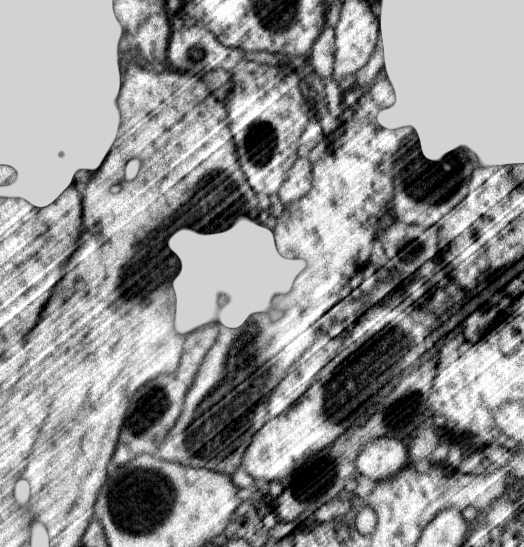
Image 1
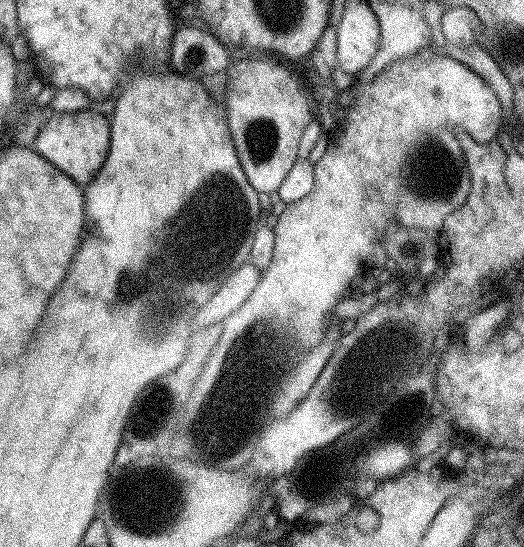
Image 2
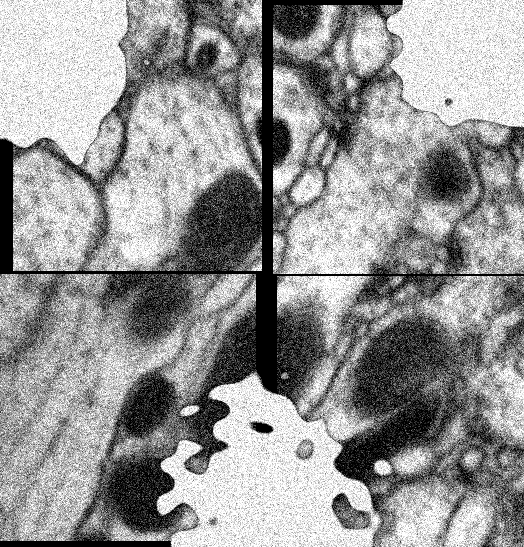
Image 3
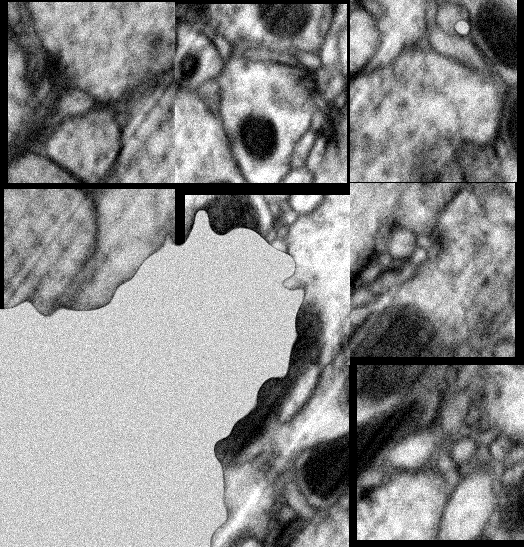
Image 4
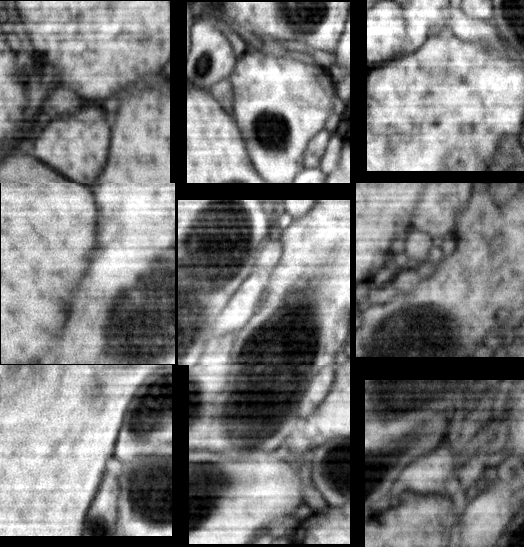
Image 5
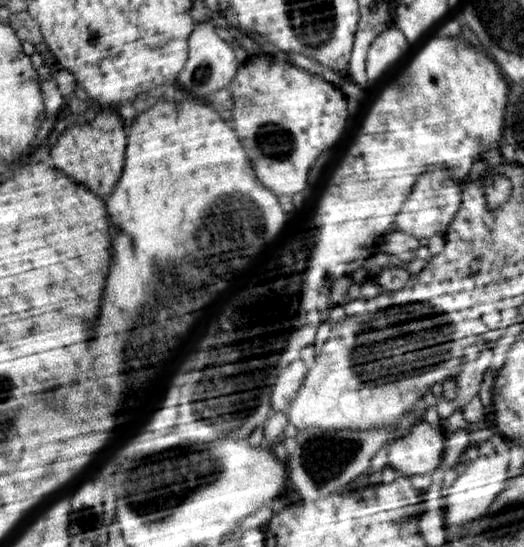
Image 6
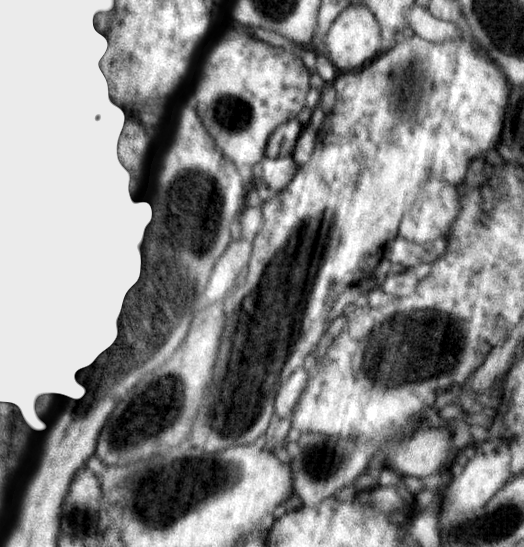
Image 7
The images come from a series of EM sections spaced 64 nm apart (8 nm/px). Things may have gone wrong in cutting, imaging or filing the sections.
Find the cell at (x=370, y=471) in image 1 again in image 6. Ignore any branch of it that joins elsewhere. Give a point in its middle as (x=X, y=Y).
(x=420, y=451)

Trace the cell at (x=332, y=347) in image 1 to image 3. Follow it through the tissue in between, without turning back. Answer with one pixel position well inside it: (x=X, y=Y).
(x=311, y=397)

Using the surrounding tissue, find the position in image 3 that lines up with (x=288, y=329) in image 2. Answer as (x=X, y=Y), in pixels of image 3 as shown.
(x=302, y=331)

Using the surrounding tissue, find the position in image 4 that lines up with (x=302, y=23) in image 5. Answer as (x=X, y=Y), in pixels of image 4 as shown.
(x=287, y=25)

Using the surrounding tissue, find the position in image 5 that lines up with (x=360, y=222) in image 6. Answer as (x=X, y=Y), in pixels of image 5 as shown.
(x=382, y=228)

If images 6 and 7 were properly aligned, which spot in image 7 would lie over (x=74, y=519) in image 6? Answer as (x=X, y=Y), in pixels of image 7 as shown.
(x=65, y=522)

